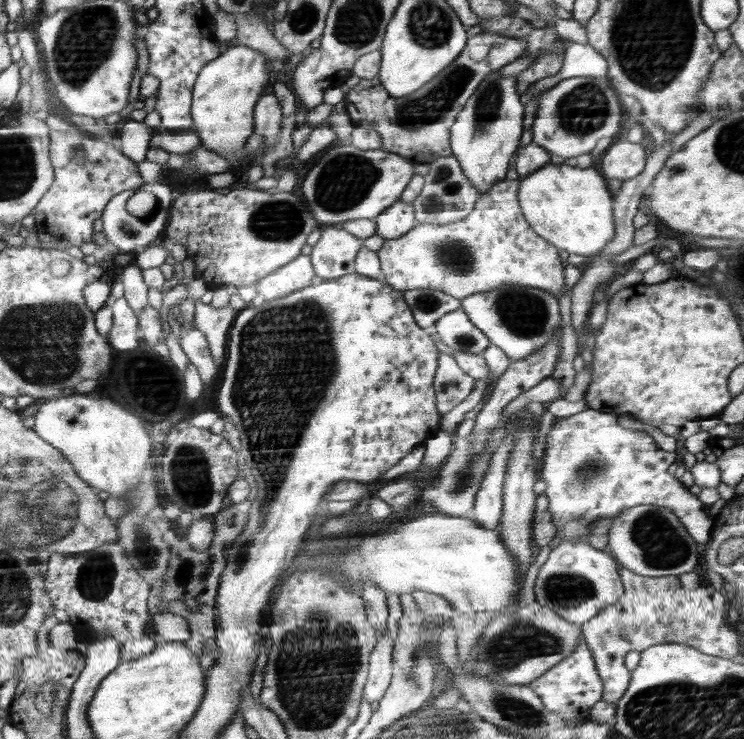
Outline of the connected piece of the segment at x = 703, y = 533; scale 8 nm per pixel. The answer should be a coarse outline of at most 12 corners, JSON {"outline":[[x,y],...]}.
{"outline":[[614,413],[557,419],[539,477],[562,542],[639,505],[697,543],[705,504],[668,474],[676,451]]}

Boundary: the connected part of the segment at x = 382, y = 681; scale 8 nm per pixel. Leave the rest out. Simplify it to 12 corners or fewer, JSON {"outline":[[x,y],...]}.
{"outline":[[378,637],[365,697],[373,706],[392,678],[393,639]]}

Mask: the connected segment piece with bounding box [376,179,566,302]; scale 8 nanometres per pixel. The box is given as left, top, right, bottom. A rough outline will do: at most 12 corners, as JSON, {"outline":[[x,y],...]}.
{"outline":[[519,179],[462,220],[416,224],[379,277],[461,302],[503,284],[559,298],[560,249],[530,228]]}

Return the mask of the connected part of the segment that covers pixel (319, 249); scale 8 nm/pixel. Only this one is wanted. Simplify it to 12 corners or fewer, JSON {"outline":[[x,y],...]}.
{"outline":[[330,225],[307,252],[316,274],[354,273],[363,239]]}

